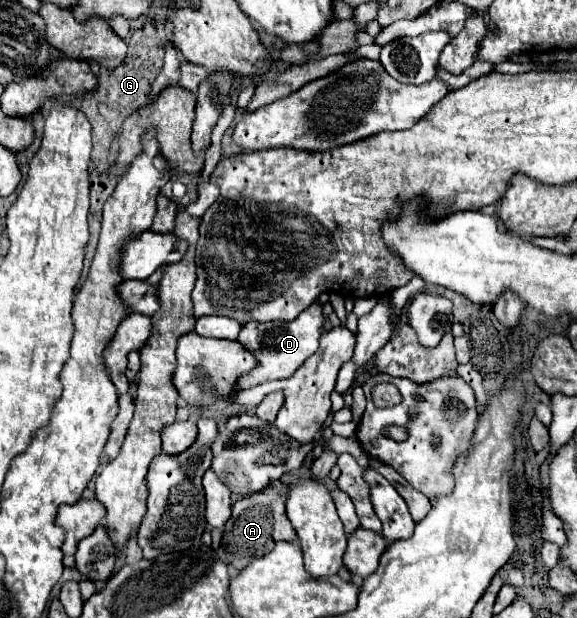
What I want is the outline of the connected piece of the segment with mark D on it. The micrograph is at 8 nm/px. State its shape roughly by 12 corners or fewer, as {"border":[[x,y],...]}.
{"border":[[320,303],[294,321],[246,323],[238,343],[256,367],[238,391],[286,379],[316,353]]}

